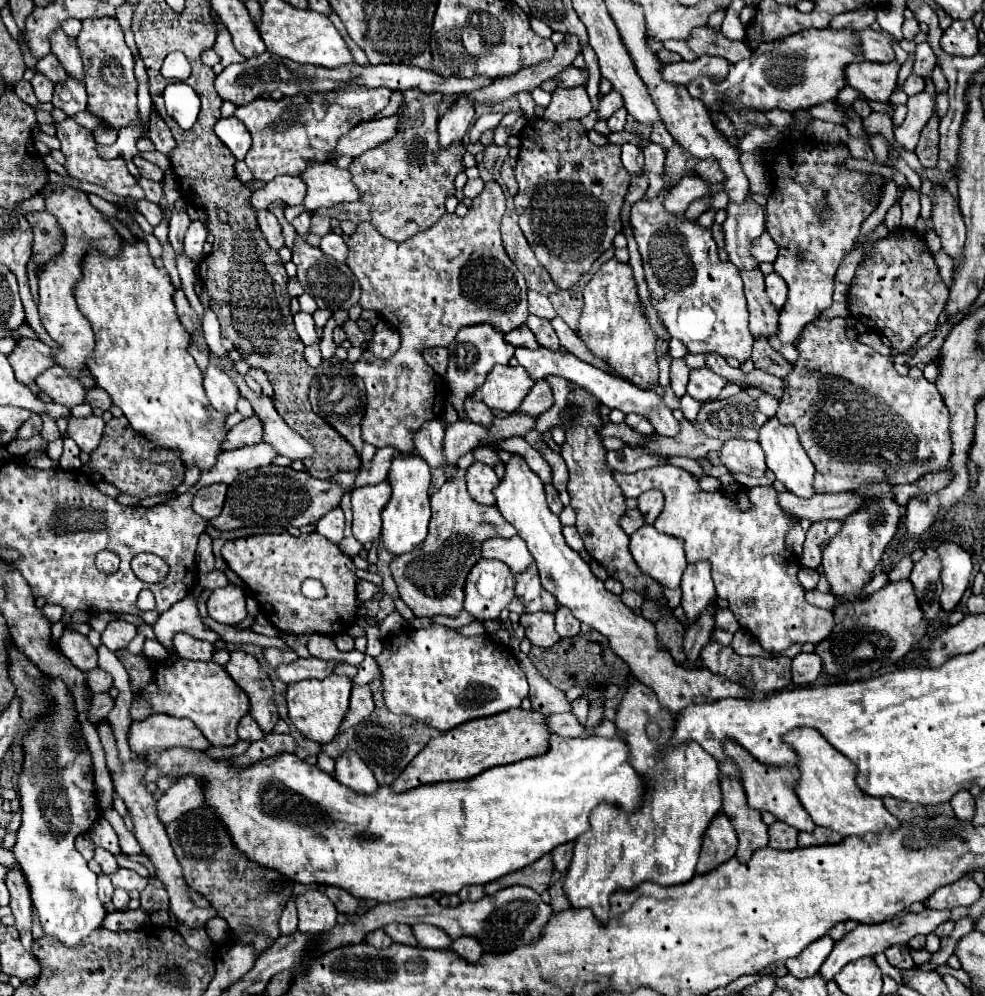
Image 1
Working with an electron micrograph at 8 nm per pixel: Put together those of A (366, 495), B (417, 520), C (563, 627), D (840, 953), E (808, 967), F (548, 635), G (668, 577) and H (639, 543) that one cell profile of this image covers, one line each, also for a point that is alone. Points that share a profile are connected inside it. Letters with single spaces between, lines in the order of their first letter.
A
B
C
D
E
F
G H

